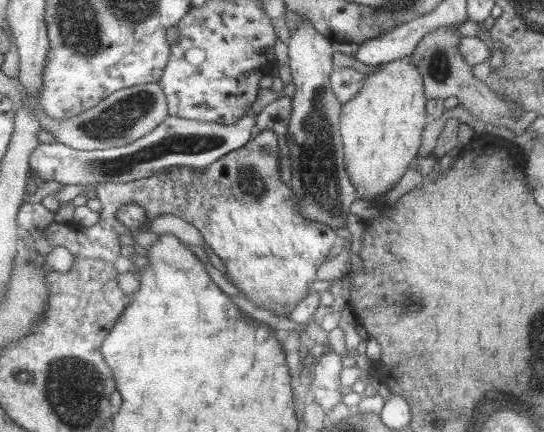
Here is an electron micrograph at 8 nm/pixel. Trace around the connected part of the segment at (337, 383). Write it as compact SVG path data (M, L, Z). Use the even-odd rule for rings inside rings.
M331 349L320 356L314 368L314 379L309 386L310 395L326 411L343 402L343 394L341 394L343 367L344 358Z

